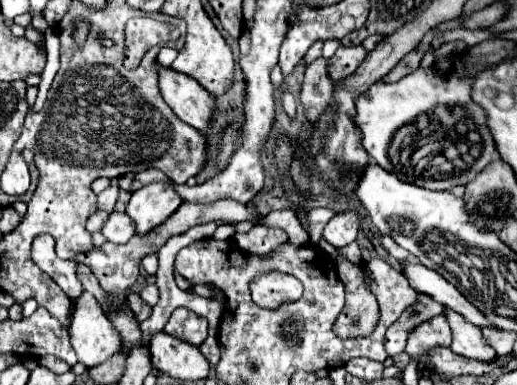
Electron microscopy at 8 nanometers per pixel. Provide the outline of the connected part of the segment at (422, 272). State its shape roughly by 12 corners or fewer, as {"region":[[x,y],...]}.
{"region":[[412,261],[410,287],[456,309],[474,325],[492,327],[454,285]]}

